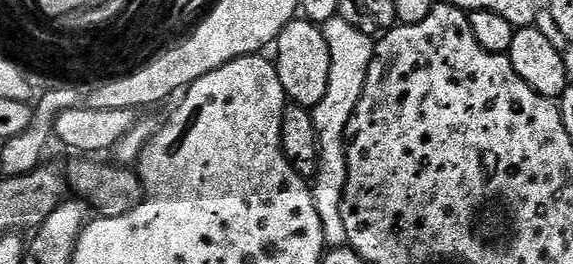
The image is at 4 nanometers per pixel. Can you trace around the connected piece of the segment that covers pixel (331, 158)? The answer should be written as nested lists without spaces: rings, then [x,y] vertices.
[[[339,16],[323,23],[322,29],[330,48],[330,84],[326,84],[326,96],[311,107],[320,145],[320,167],[310,189],[314,208],[318,208],[318,216],[322,220],[325,247],[340,248],[348,241],[346,224],[342,224],[342,204],[348,179],[348,143],[344,137],[358,108],[358,100],[362,100],[362,88],[366,88],[366,76],[370,72],[376,42],[373,35],[354,28],[354,24],[346,24],[346,20]]]

